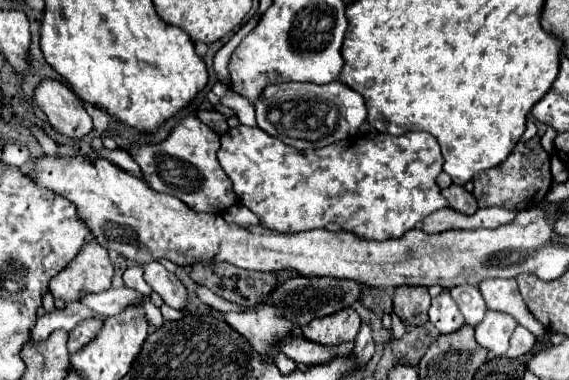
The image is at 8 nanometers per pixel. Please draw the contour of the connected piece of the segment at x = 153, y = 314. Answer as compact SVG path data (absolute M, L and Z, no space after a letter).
M145 296L145 300L143 300L143 304L141 304L141 310L147 314L147 320L149 320L149 324L151 324L153 328L159 328L159 326L163 324L163 318L161 318L159 308L155 308L147 296Z

